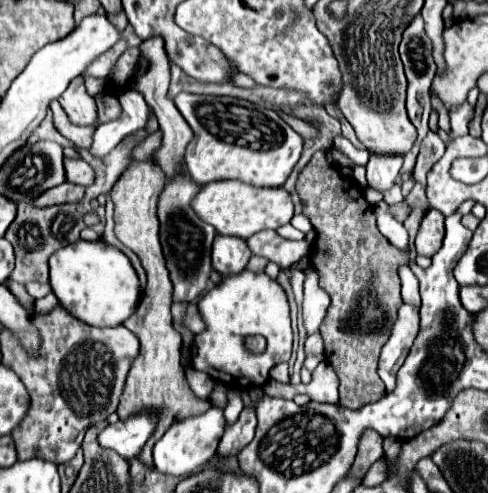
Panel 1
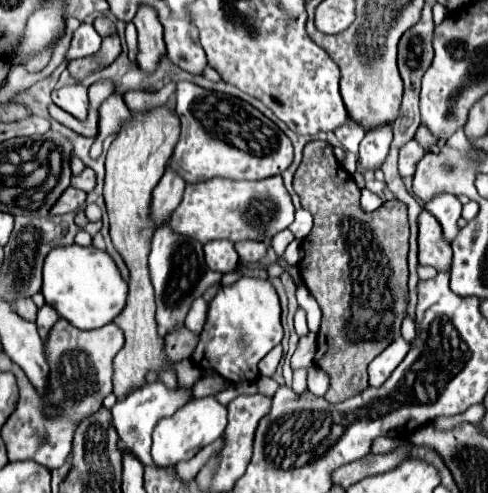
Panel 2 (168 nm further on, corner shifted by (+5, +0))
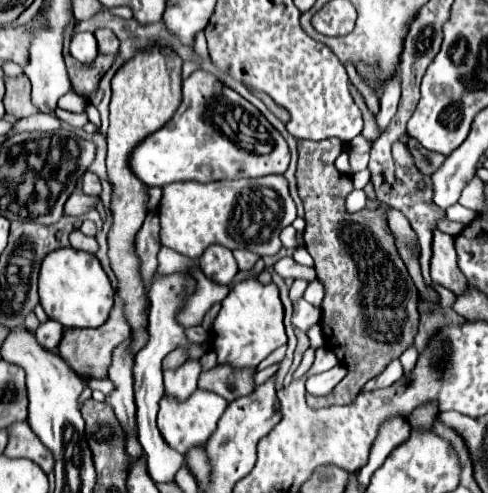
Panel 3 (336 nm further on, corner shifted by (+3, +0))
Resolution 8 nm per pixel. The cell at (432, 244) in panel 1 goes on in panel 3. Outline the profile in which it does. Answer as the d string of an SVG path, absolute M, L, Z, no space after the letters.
M435 229L431 249L433 249L433 257L431 257L433 283L439 283L439 285L451 289L455 295L465 293L467 283L457 267L457 253L453 247L453 237Z

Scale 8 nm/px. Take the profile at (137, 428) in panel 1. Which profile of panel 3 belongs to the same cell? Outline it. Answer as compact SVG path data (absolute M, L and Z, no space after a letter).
M185 361L181 367L165 371L165 395L177 401L185 401L197 389L199 373L199 361Z

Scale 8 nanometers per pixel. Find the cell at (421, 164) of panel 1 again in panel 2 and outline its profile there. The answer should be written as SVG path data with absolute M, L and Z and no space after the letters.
M409 141L399 149L399 175L413 175L419 159L423 159L425 151L417 141Z

